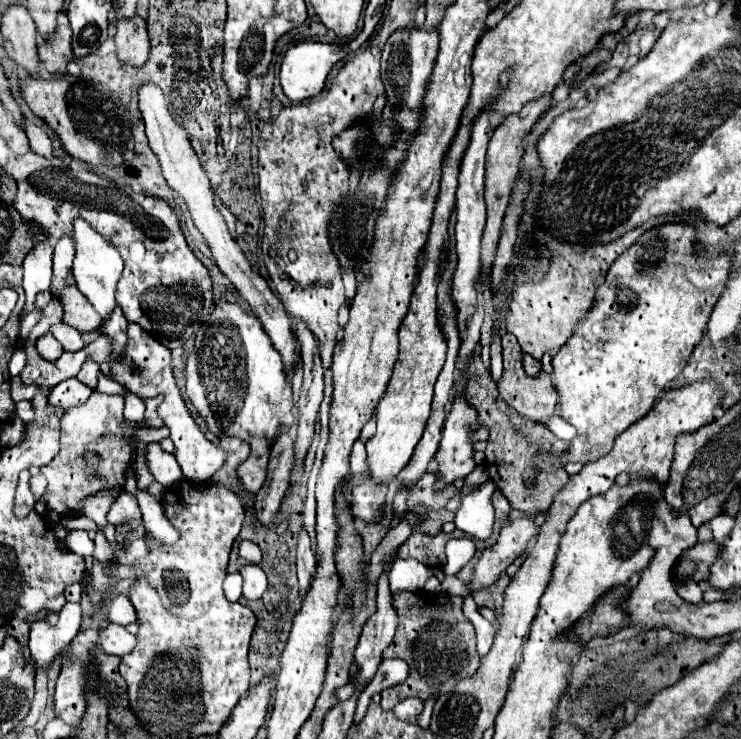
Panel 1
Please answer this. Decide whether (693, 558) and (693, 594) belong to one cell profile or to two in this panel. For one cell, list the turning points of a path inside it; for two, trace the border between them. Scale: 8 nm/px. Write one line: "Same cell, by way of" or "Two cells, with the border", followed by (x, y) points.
Two cells, with the border (677, 584), (686, 582), (686, 580), (688, 579), (694, 579), (696, 583), (704, 584)

